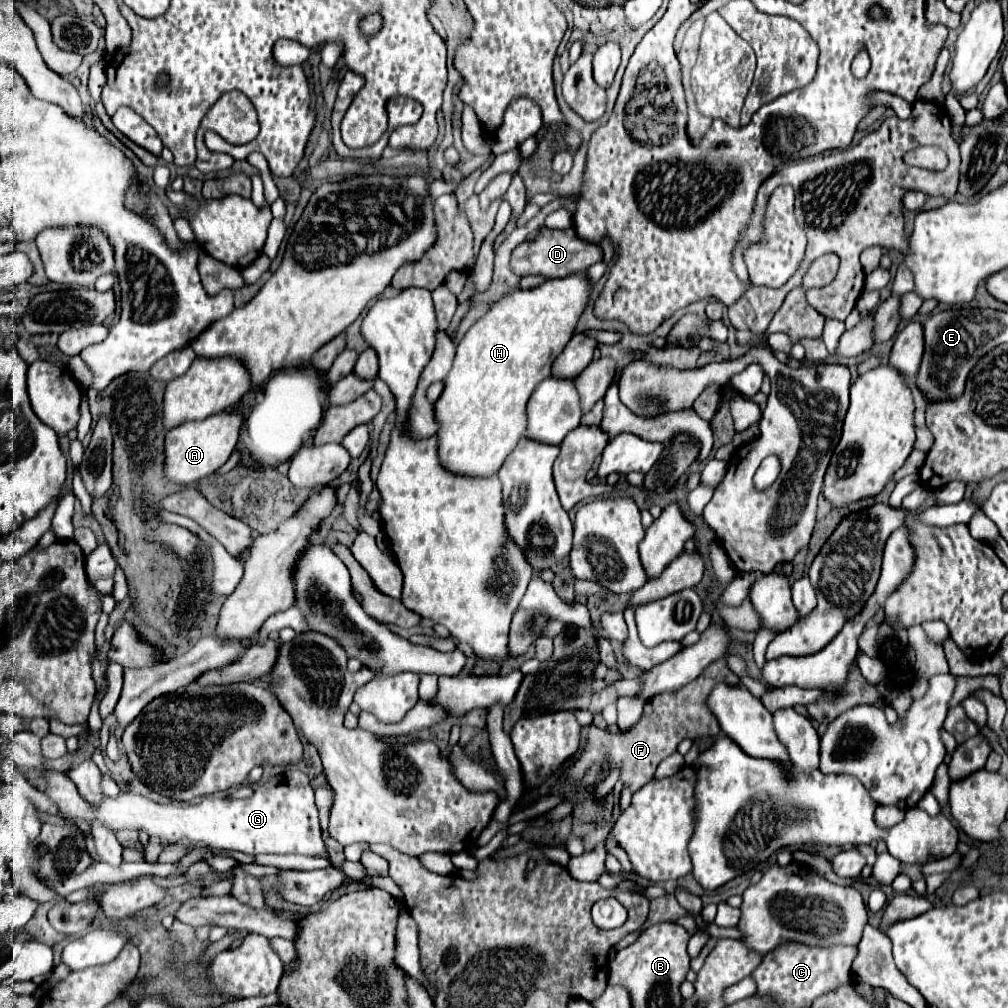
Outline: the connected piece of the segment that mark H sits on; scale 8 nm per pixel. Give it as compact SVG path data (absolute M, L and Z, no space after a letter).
M587 273L563 279L547 279L533 289L517 289L501 297L459 341L453 369L445 379L445 389L435 403L439 421L439 459L443 467L459 475L489 477L499 471L505 457L515 449L527 429L527 401L535 387L549 377L553 361L569 343L581 313L587 307L591 281Z

